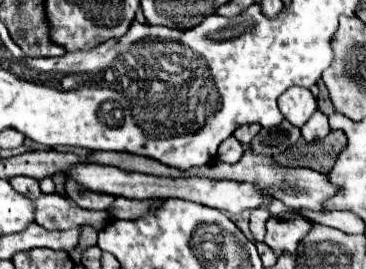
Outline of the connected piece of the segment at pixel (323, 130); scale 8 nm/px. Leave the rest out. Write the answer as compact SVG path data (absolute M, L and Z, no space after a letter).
M317 110L317 112L309 118L309 122L301 126L301 132L303 132L303 138L305 138L307 142L313 142L313 140L321 140L321 138L325 138L325 136L331 132L329 122L327 122L327 116L325 116L323 112Z

